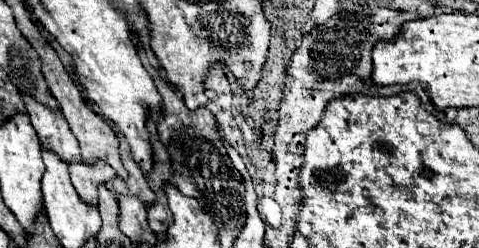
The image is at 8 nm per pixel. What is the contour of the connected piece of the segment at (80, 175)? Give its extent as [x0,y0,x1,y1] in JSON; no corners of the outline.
[69,159,115,203]

